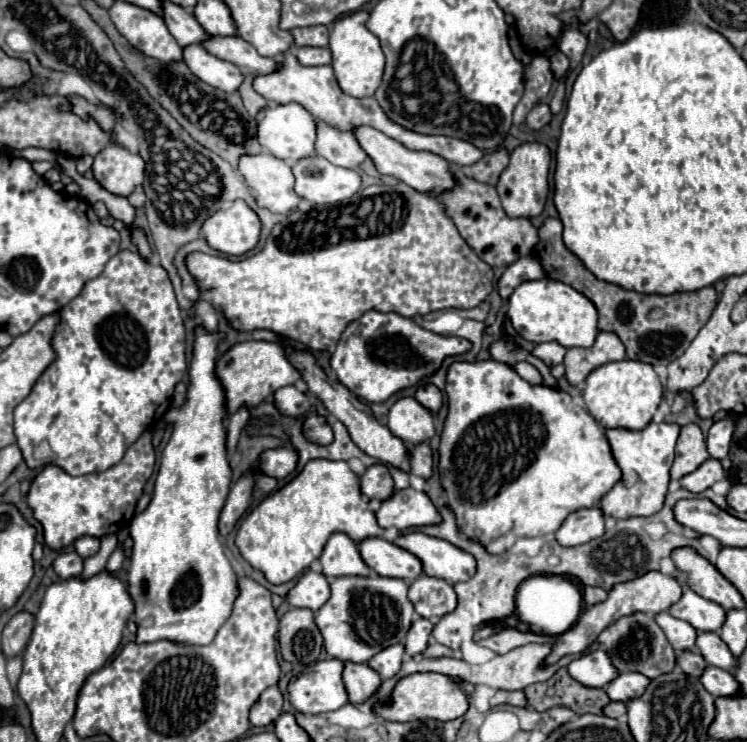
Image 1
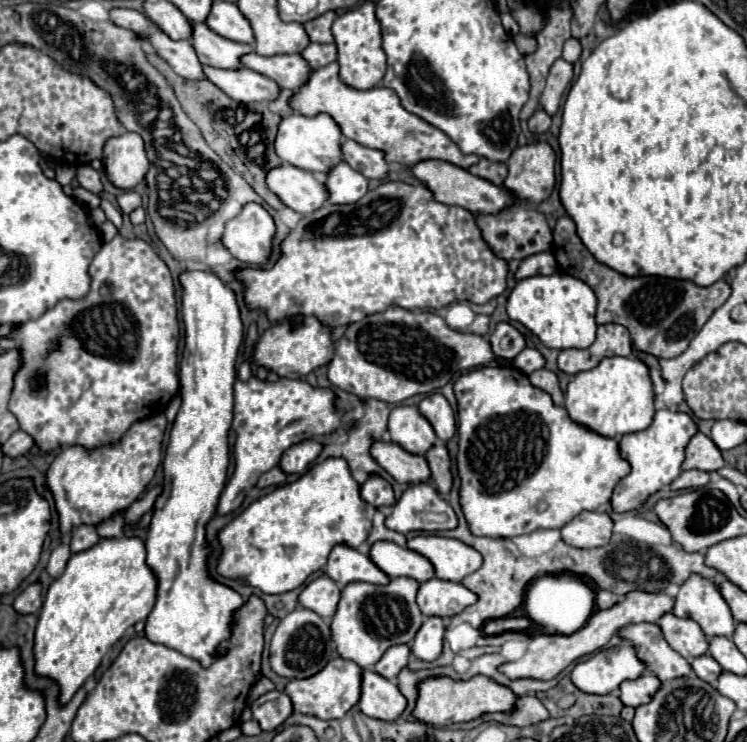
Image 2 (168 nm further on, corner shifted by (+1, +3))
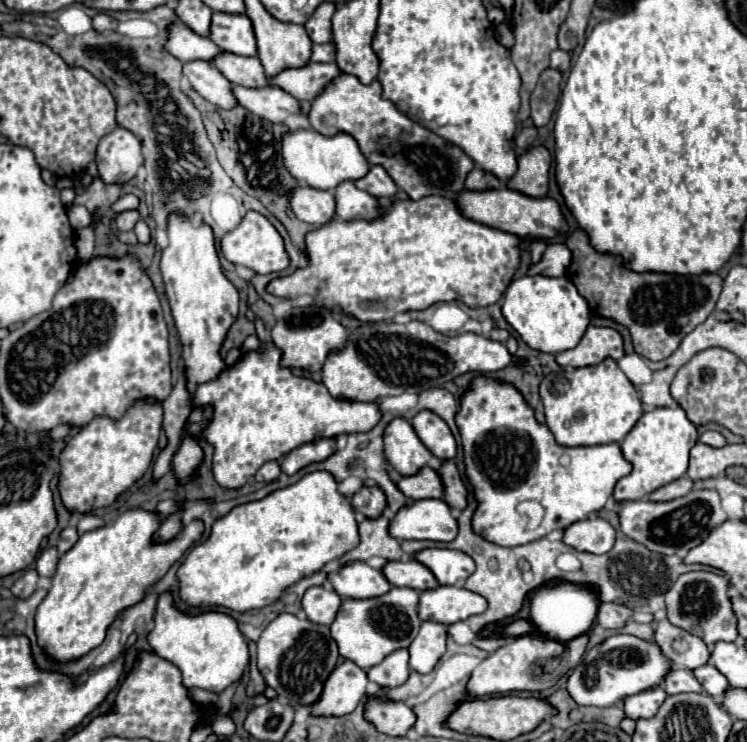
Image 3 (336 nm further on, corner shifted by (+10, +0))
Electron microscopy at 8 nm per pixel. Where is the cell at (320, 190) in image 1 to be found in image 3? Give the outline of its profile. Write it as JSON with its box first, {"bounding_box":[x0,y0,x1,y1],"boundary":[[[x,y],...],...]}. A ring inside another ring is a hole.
{"bounding_box":[333,182,379,220],"boundary":[[[341,182],[333,190],[333,196],[339,220],[353,220],[353,218],[373,220],[379,214],[377,200],[365,190],[359,190],[353,182]]]}

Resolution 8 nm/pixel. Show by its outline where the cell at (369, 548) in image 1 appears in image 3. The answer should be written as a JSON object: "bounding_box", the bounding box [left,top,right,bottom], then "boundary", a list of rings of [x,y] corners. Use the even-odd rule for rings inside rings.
{"bounding_box":[381,560,437,592],"boundary":[[[389,560],[381,572],[391,586],[407,586],[421,592],[437,586],[437,578],[433,576],[433,572],[417,560]]]}

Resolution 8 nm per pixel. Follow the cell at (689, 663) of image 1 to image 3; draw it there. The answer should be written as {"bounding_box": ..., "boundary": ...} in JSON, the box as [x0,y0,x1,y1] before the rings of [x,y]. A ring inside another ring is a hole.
{"bounding_box":[693,664,729,700],"boundary":[[[705,664],[705,666],[695,668],[693,674],[695,674],[697,682],[701,684],[701,688],[703,688],[707,694],[711,694],[715,700],[719,700],[721,694],[729,688],[727,678],[725,678],[715,666],[711,666],[711,664]]]}

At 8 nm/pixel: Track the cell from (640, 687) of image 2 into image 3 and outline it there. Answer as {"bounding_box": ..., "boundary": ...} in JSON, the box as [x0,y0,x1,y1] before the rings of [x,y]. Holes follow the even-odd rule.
{"bounding_box":[623,686,667,720],"boundary":[[[653,686],[649,690],[643,690],[641,694],[633,694],[627,696],[623,700],[625,706],[625,714],[633,720],[637,718],[651,718],[657,712],[657,706],[661,706],[661,702],[667,698],[663,686]]]}

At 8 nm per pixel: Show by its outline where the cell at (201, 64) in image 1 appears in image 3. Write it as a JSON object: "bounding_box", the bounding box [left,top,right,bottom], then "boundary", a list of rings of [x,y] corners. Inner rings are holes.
{"bounding_box":[231,86,299,122],"boundary":[[[233,86],[231,88],[235,100],[239,106],[247,108],[249,112],[269,120],[269,122],[285,122],[287,116],[299,114],[299,102],[283,92],[281,88],[263,86],[263,88],[245,88],[245,86]]]}

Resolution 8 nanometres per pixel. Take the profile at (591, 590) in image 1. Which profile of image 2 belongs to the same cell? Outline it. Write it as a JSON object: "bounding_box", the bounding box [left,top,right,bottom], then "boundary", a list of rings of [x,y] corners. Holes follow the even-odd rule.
{"bounding_box":[596,591,620,609],"boundary":[[[598,591],[598,595],[596,595],[596,605],[598,605],[598,609],[610,609],[610,607],[614,607],[614,603],[618,603],[618,601],[620,601],[620,597],[614,595],[614,593],[610,593],[610,591]]]}

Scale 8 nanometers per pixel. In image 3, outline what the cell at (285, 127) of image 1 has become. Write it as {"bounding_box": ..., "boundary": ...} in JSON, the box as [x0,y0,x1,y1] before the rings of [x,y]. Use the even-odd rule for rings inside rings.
{"bounding_box":[281,130,369,190],"boundary":[[[315,130],[285,132],[281,138],[281,156],[285,168],[293,174],[295,180],[317,190],[333,190],[343,180],[357,180],[369,170],[369,162],[361,154],[355,138],[343,132],[335,136],[323,136]]]}

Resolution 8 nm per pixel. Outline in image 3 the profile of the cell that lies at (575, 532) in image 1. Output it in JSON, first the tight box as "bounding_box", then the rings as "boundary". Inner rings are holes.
{"bounding_box":[563,516,615,554],"boundary":[[[599,516],[587,518],[581,522],[573,522],[569,528],[565,528],[563,542],[579,552],[605,554],[615,542],[615,528]]]}

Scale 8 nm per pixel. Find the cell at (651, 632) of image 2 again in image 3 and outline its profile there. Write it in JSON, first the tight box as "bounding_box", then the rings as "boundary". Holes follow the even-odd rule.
{"bounding_box":[663,668,701,694],"boundary":[[[671,668],[665,674],[663,688],[667,694],[679,694],[679,692],[701,692],[701,684],[695,680],[695,676],[689,670],[683,668]]]}

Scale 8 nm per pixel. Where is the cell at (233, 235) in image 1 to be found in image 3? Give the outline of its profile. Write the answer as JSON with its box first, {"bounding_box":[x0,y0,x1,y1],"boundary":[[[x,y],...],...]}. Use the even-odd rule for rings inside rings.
{"bounding_box":[221,210,289,274],"boundary":[[[249,210],[245,214],[245,218],[239,222],[239,226],[235,230],[227,232],[221,238],[221,252],[229,262],[251,268],[257,274],[281,272],[289,264],[289,258],[287,258],[285,246],[283,246],[283,238],[279,236],[279,232],[273,228],[273,224],[263,214],[253,212],[253,210]]]}

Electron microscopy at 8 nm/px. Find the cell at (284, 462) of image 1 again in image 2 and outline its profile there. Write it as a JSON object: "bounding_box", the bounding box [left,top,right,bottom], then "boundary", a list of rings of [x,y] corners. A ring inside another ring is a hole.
{"bounding_box":[280,441,322,473],"boundary":[[[302,441],[286,449],[280,459],[280,469],[284,473],[302,473],[322,451],[320,441]]]}

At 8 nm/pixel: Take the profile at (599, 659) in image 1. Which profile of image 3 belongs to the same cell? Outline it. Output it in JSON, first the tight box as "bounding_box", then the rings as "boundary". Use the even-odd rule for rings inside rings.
{"bounding_box":[567,634,671,708],"boundary":[[[617,634],[585,652],[585,656],[575,666],[575,670],[567,680],[567,690],[579,706],[605,708],[613,706],[617,700],[623,700],[625,696],[661,684],[665,670],[669,670],[669,666],[671,662],[663,656],[663,652],[655,644],[649,644],[635,636]]]}

